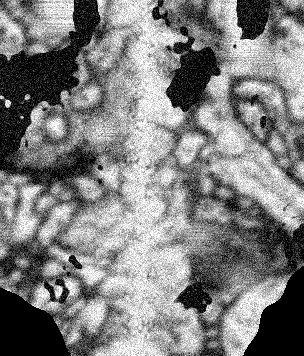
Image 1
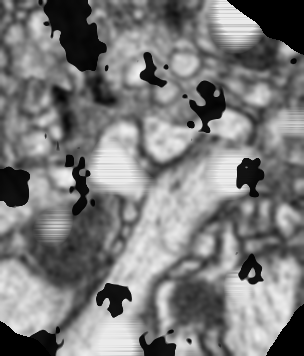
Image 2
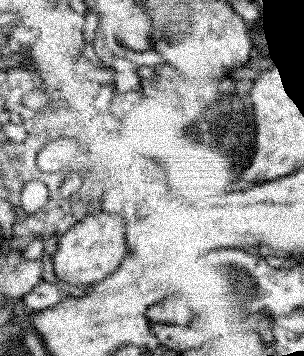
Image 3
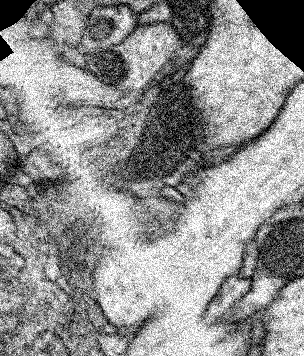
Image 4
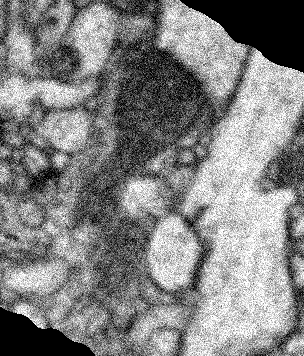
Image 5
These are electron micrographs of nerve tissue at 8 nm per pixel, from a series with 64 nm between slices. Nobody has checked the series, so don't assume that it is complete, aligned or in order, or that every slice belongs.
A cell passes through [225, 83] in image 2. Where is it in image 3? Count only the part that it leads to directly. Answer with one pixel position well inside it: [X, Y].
[34, 251]

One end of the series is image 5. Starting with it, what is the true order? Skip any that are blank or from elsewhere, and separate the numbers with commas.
5, 4, 3, 2, 1

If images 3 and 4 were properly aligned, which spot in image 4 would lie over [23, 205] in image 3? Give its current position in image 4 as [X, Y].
[60, 322]

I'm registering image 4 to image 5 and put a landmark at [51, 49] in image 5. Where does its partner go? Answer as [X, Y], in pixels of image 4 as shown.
[99, 47]

